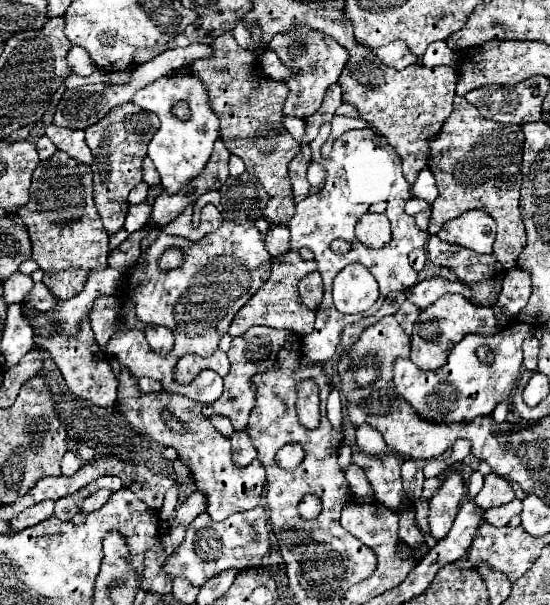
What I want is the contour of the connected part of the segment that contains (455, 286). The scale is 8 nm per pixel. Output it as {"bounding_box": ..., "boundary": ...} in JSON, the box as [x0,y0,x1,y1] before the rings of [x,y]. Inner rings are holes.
{"bounding_box":[406,277,470,309],"boundary":[[[428,277],[428,279],[420,281],[418,285],[410,287],[410,291],[406,291],[406,299],[412,301],[416,307],[424,309],[426,305],[432,305],[446,293],[462,293],[462,295],[470,297],[470,291],[464,283],[450,281],[444,277]]]}

